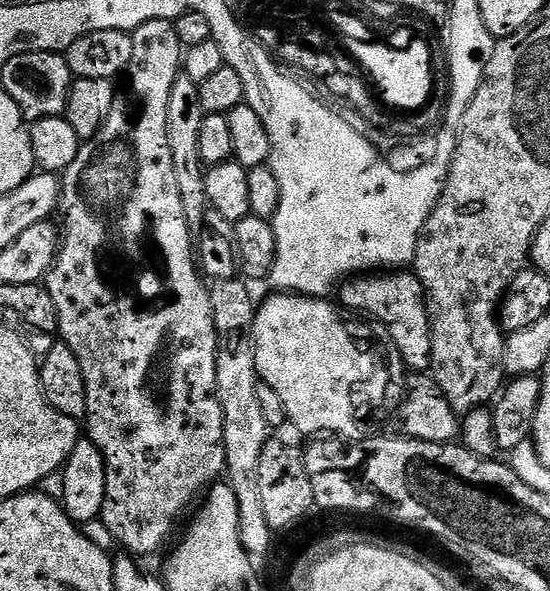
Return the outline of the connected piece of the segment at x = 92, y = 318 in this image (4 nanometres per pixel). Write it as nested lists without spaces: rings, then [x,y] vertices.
[[[149,21],[148,23],[144,23],[139,29],[133,30],[130,43],[130,63],[128,66],[128,74],[130,73],[130,89],[140,103],[140,111],[138,113],[138,101],[136,98],[128,98],[126,105],[122,105],[122,101],[116,99],[110,108],[110,116],[107,117],[105,123],[102,125],[102,130],[98,132],[98,136],[93,138],[92,141],[95,151],[102,153],[103,158],[100,163],[88,163],[84,166],[84,161],[81,158],[78,158],[74,160],[70,168],[66,169],[62,174],[60,179],[60,207],[62,211],[66,211],[66,218],[62,221],[62,229],[60,225],[60,248],[58,250],[58,255],[54,262],[53,269],[50,270],[48,276],[45,278],[44,286],[47,291],[51,293],[53,302],[56,303],[56,314],[59,315],[58,333],[60,334],[61,340],[66,343],[67,347],[71,349],[72,354],[79,360],[80,370],[83,372],[84,387],[87,389],[87,413],[84,420],[85,432],[87,429],[88,432],[86,433],[88,434],[90,442],[98,449],[99,455],[103,457],[103,463],[106,464],[106,498],[103,501],[100,520],[103,525],[108,527],[108,531],[113,535],[115,542],[117,542],[127,554],[139,555],[138,553],[156,552],[157,549],[169,539],[170,532],[173,531],[174,524],[178,521],[178,516],[186,509],[186,504],[188,504],[198,492],[201,494],[207,486],[217,482],[219,478],[225,474],[226,448],[224,447],[224,415],[222,414],[222,408],[218,402],[218,392],[216,391],[216,347],[218,346],[218,336],[216,335],[216,327],[214,326],[214,306],[208,293],[206,297],[205,291],[202,290],[202,283],[204,284],[204,281],[200,276],[199,266],[196,264],[196,249],[192,243],[190,246],[192,230],[189,223],[186,221],[184,207],[180,203],[180,191],[176,187],[176,171],[172,171],[172,151],[170,151],[168,147],[168,135],[166,129],[168,99],[173,89],[173,83],[180,77],[180,70],[184,65],[184,47],[178,41],[178,36],[176,35],[173,24],[168,21]]]

